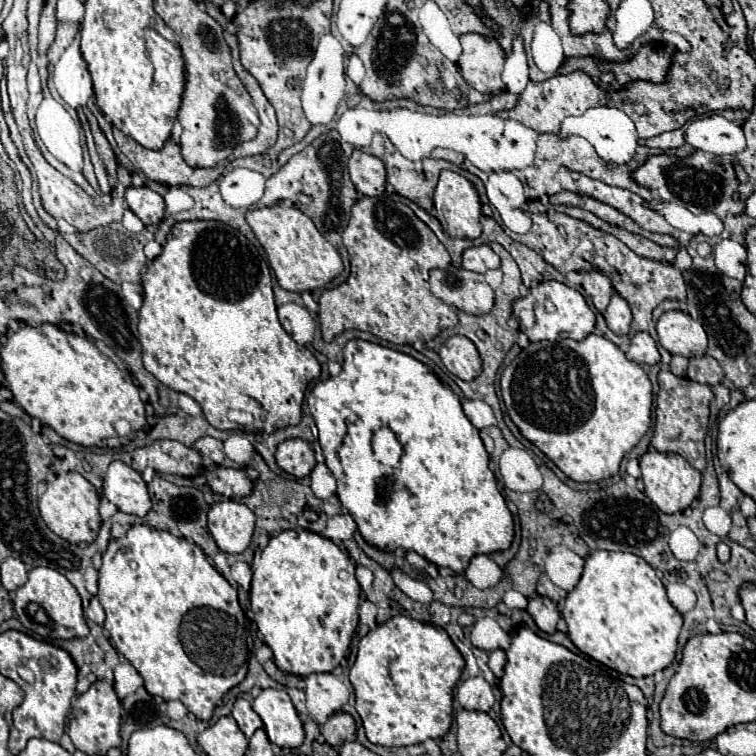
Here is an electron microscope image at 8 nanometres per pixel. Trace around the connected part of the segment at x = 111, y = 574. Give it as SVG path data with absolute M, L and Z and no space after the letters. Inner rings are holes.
M131 526L123 538L111 540L103 554L97 598L105 610L105 630L109 632L113 646L141 674L147 692L153 696L179 700L191 714L207 722L215 704L227 694L227 690L243 682L249 648L245 614L237 602L237 590L207 562L207 556L197 544L151 526ZM183 636L189 636L187 646Z

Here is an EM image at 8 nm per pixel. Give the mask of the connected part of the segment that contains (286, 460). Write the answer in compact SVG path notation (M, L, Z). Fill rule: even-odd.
M285 440L279 444L275 454L277 466L295 478L305 478L315 468L315 454L305 440Z

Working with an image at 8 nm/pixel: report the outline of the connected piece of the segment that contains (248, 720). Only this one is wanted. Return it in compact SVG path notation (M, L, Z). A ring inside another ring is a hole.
M237 698L235 706L233 706L233 712L231 712L231 716L235 718L237 726L241 728L241 732L243 732L247 738L251 738L255 730L263 728L263 722L261 722L261 718L255 714L255 710L251 708L251 704L249 704L245 698Z

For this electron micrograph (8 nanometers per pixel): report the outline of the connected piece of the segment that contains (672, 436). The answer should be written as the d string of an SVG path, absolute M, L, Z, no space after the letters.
M661 370L659 374L659 394L657 394L657 410L655 410L655 432L651 444L659 452L675 452L681 454L693 468L699 472L705 470L705 434L709 420L709 404L713 400L713 392L709 386L693 382L689 378L679 378L669 370Z

